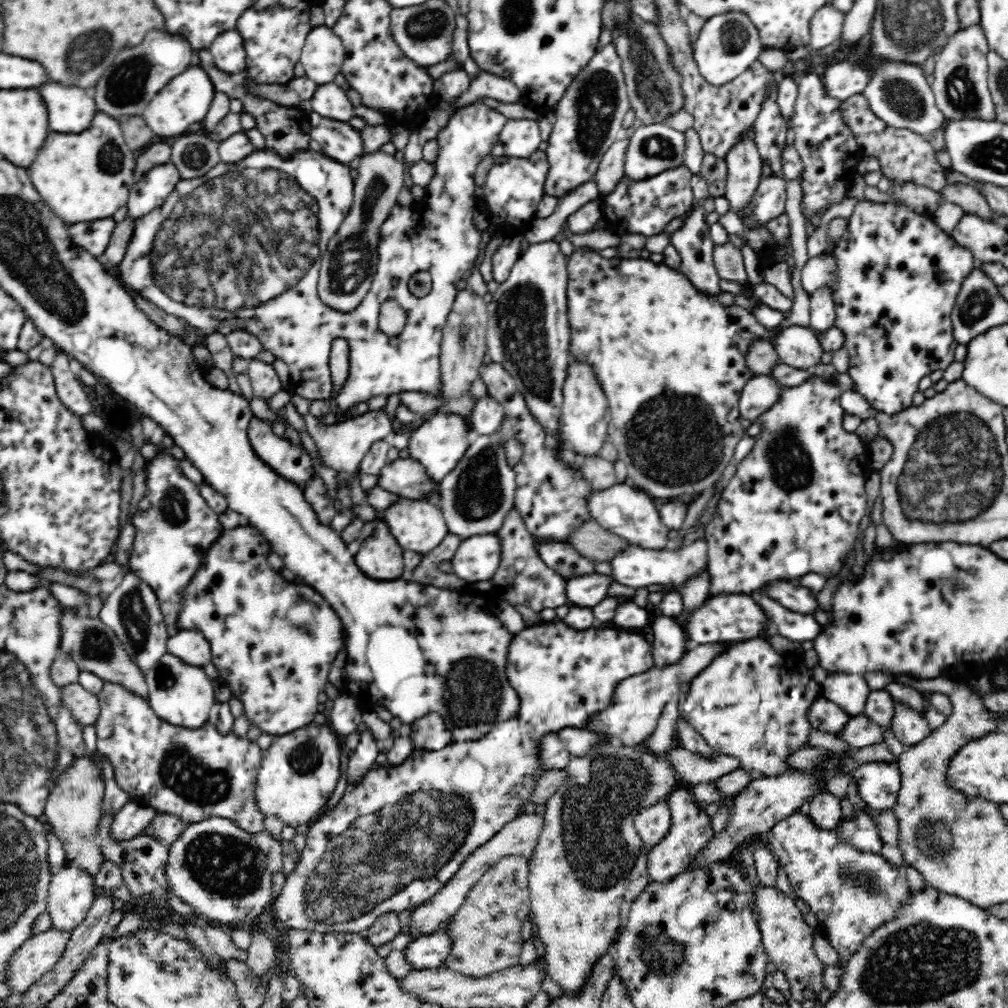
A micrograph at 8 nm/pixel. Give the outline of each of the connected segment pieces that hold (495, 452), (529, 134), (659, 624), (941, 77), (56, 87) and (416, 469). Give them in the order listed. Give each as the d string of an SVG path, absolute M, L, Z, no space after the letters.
M503 422L500 430L491 435L478 435L472 432L470 442L464 457L454 466L452 470L439 482L441 490L441 501L439 507L442 509L448 530L464 540L472 535L484 533L496 533L503 525L504 517L513 508L514 494L516 492L516 473L510 465L504 453L504 442L511 438L510 426Z
M508 119L500 131L498 142L490 150L490 155L528 158L538 150L540 142L542 138L537 120Z
M661 615L651 620L650 643L652 647L653 669L666 668L677 664L685 654L686 635L680 622L674 617Z
M978 24L955 32L946 42L946 46L936 54L934 82L931 87L936 104L946 119L996 121L995 104L987 81L988 50L984 31Z
M52 82L52 84L46 84L46 86L42 86L42 88L40 88L40 94L42 94L42 98L44 98L46 106L48 106L48 118L50 118L50 130L54 130L54 132L66 132L66 134L68 134L68 132L76 134L76 132L82 132L82 130L90 128L92 119L94 118L94 115L97 112L97 108L96 104L94 104L95 102L94 96L91 94L90 90L88 90L88 92L90 92L90 96L92 96L92 98L90 98L90 96L86 94L86 90L82 90L82 88L76 88L76 86L72 86L72 88L66 88L66 86L60 86L60 84L54 84L54 82Z
M397 459L384 466L377 476L380 489L398 494L405 499L420 500L430 490L436 490L438 483L432 483L424 471L424 465L416 460Z

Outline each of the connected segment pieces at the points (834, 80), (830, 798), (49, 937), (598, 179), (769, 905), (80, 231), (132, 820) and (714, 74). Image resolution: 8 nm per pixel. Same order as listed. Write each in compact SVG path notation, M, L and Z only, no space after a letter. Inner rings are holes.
M838 58L828 63L822 74L822 85L828 97L846 99L861 94L864 86L868 84L870 72L864 65L854 65Z
M819 792L813 800L806 805L805 811L808 818L812 819L814 827L818 829L832 830L843 822L842 806L840 799L828 792Z
M48 930L32 935L8 958L8 972L2 980L15 994L23 994L60 960L69 934Z
M622 137L612 144L602 157L598 171L591 177L591 181L598 186L600 199L606 200L624 180L624 156L628 141Z
M760 884L753 891L758 907L758 926L762 931L762 943L769 960L774 962L777 970L784 973L788 981L789 997L798 1002L818 998L825 984L823 970L825 964L820 961L814 950L816 929L810 927L804 919L804 914L796 907L794 898L780 891L778 887L764 887Z
M102 218L102 220L94 220L92 224L68 226L68 232L78 246L86 248L94 256L100 256L104 254L108 240L111 240L110 236L114 232L114 226L116 226L114 218Z
M139 801L125 804L115 815L108 826L108 835L112 841L130 840L132 837L146 833L156 810Z
M722 12L704 22L695 40L693 57L701 75L714 85L725 84L760 56L763 44L757 26L743 12Z

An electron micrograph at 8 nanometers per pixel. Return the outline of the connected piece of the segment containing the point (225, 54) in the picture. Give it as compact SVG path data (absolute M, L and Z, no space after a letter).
M236 29L220 33L209 48L218 68L232 75L245 73L247 54L244 39Z

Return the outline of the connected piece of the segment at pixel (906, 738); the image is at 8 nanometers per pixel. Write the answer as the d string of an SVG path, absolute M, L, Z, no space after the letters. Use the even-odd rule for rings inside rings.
M896 703L890 729L891 739L900 741L908 748L924 741L932 732L928 722L918 711L902 703Z

